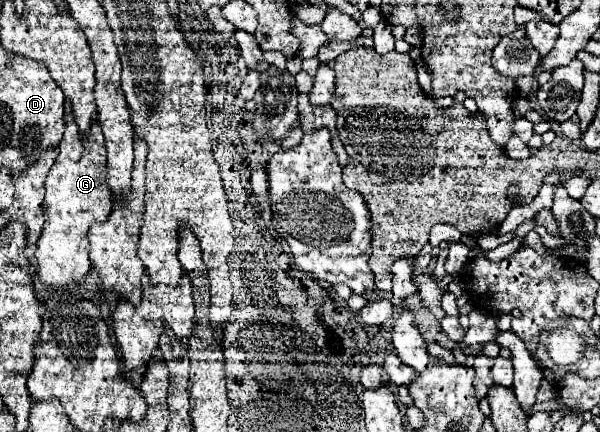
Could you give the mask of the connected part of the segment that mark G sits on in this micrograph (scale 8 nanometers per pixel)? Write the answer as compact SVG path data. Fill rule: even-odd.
M66 99L66 131L58 145L58 159L54 161L48 177L46 177L46 199L44 199L44 227L42 237L38 239L36 249L36 261L38 261L38 277L44 285L52 287L64 287L68 283L82 281L90 271L90 243L88 243L88 229L92 221L104 221L112 211L112 191L106 185L106 147L104 147L104 135L100 129L98 119L92 121L90 135L84 137L78 133L78 125L74 121L74 113L70 109L70 103Z

